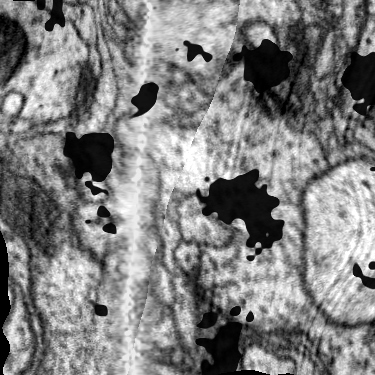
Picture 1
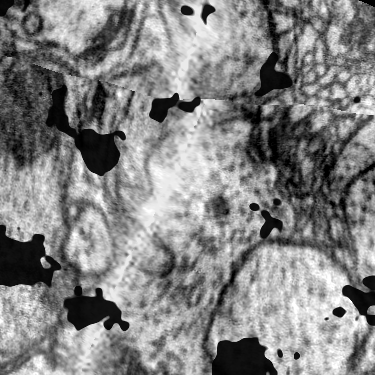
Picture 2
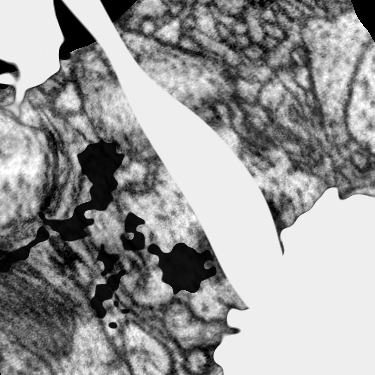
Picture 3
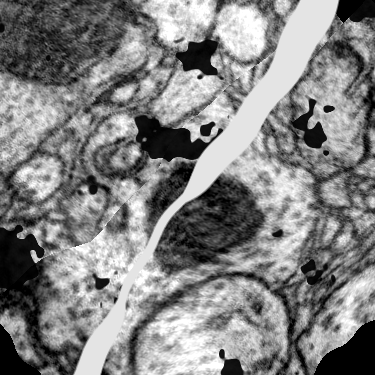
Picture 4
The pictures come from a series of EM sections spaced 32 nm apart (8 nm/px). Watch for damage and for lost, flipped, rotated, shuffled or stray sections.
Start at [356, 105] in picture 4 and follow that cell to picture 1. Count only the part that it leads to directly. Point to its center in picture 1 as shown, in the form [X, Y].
[203, 26]

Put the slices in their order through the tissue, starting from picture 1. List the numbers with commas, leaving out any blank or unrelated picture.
1, 2, 3, 4

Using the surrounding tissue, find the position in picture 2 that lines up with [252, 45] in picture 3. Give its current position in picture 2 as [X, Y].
[311, 84]

